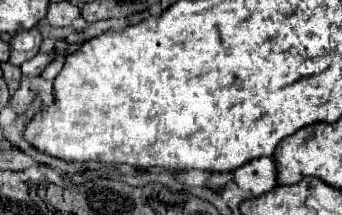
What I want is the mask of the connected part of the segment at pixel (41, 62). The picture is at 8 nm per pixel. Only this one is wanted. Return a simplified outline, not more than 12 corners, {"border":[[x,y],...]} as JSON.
{"border":[[36,55],[20,65],[22,75],[38,77],[52,55]]}

